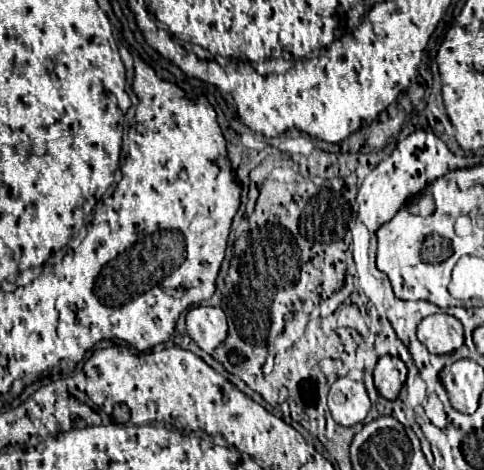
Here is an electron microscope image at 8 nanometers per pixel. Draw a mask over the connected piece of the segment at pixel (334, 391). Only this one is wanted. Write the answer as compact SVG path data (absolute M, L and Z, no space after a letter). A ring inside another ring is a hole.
M338 377L330 387L328 407L336 423L344 427L352 427L364 421L372 403L370 403L370 397L362 381Z

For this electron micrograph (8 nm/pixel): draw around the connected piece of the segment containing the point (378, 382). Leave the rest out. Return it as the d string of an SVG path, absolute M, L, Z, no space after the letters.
M384 355L374 369L374 385L384 399L396 399L406 381L406 365L400 357Z

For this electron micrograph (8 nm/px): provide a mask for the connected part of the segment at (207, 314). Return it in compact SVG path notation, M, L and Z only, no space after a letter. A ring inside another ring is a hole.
M194 307L186 315L186 329L194 343L212 353L218 349L228 337L228 321L220 307Z

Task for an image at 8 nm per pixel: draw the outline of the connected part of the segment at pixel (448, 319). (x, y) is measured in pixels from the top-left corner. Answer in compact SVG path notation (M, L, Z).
M430 315L418 325L418 339L430 353L452 353L464 345L464 327L452 315Z

